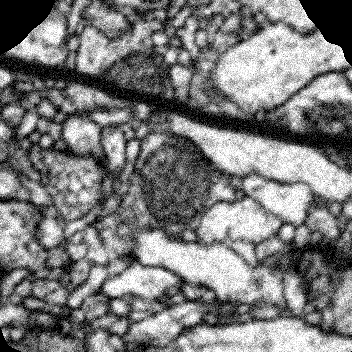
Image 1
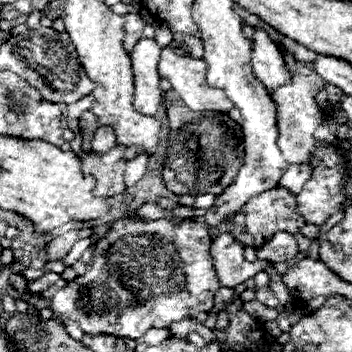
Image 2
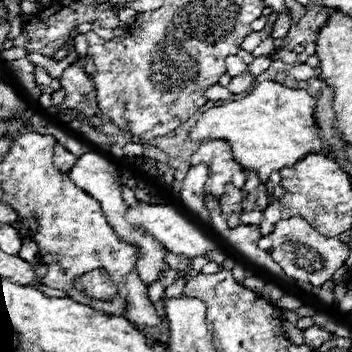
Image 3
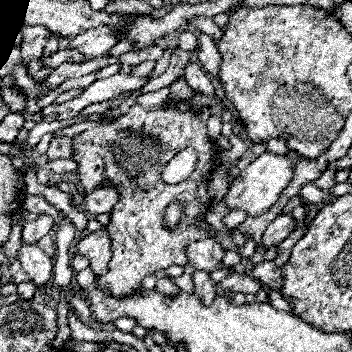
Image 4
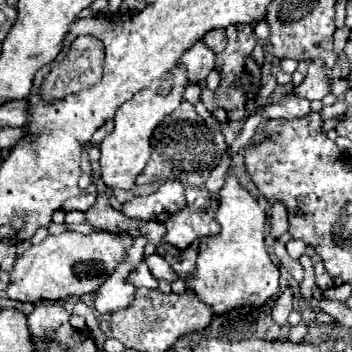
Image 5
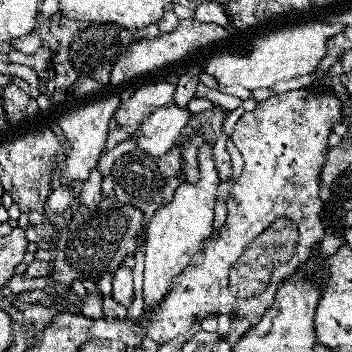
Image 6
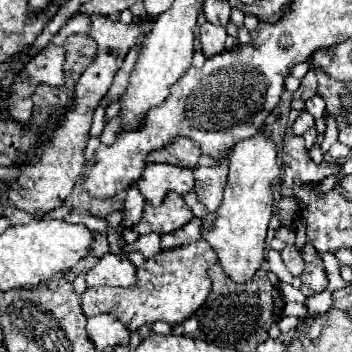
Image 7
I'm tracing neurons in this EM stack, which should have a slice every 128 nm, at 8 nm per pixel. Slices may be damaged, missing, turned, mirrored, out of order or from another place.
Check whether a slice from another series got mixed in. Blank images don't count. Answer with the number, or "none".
4

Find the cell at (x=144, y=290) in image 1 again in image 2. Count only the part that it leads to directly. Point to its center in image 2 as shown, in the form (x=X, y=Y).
(x=269, y=68)

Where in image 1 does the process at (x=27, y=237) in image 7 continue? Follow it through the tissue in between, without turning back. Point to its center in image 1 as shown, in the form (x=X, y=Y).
(x=236, y=140)

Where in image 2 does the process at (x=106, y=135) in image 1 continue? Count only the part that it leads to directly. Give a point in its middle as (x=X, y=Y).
(x=228, y=53)

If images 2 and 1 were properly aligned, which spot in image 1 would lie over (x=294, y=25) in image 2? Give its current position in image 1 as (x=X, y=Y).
(x=190, y=342)

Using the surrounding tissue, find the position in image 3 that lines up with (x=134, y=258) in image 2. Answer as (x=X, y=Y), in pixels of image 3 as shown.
(x=187, y=75)

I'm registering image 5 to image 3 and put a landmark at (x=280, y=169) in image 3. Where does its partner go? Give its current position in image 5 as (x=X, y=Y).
(x=192, y=291)

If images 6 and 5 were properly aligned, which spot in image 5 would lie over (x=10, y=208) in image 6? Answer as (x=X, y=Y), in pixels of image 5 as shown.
(x=320, y=124)

